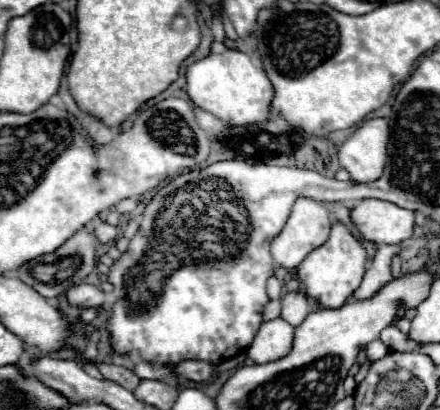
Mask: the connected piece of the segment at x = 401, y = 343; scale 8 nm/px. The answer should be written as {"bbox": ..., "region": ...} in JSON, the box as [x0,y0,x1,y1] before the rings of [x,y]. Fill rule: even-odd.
{"bbox":[380,327,418,351],"region":[[[388,327],[380,333],[380,341],[392,351],[416,351],[418,343],[410,343],[410,337],[404,335],[398,327]]]}

